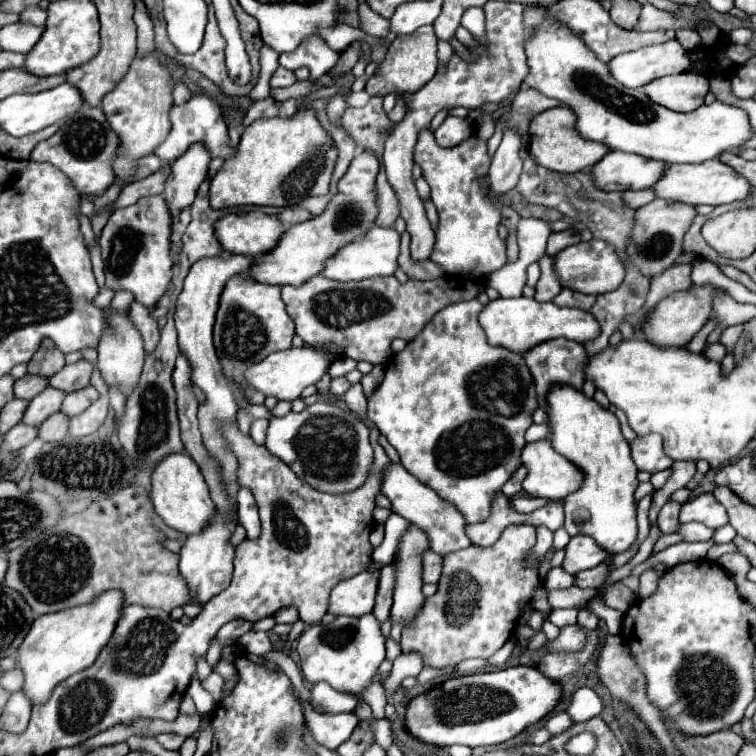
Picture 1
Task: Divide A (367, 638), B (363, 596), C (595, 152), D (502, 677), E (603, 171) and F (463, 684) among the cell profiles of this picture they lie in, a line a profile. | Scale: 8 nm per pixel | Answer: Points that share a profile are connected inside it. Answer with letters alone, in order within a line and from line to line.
A
B
C
D F
E

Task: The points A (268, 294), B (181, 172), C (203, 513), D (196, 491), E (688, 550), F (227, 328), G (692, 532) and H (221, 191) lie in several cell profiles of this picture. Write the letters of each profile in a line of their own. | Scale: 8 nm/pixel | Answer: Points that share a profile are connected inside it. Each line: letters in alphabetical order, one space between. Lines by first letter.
A F
B
C D
E
G
H

